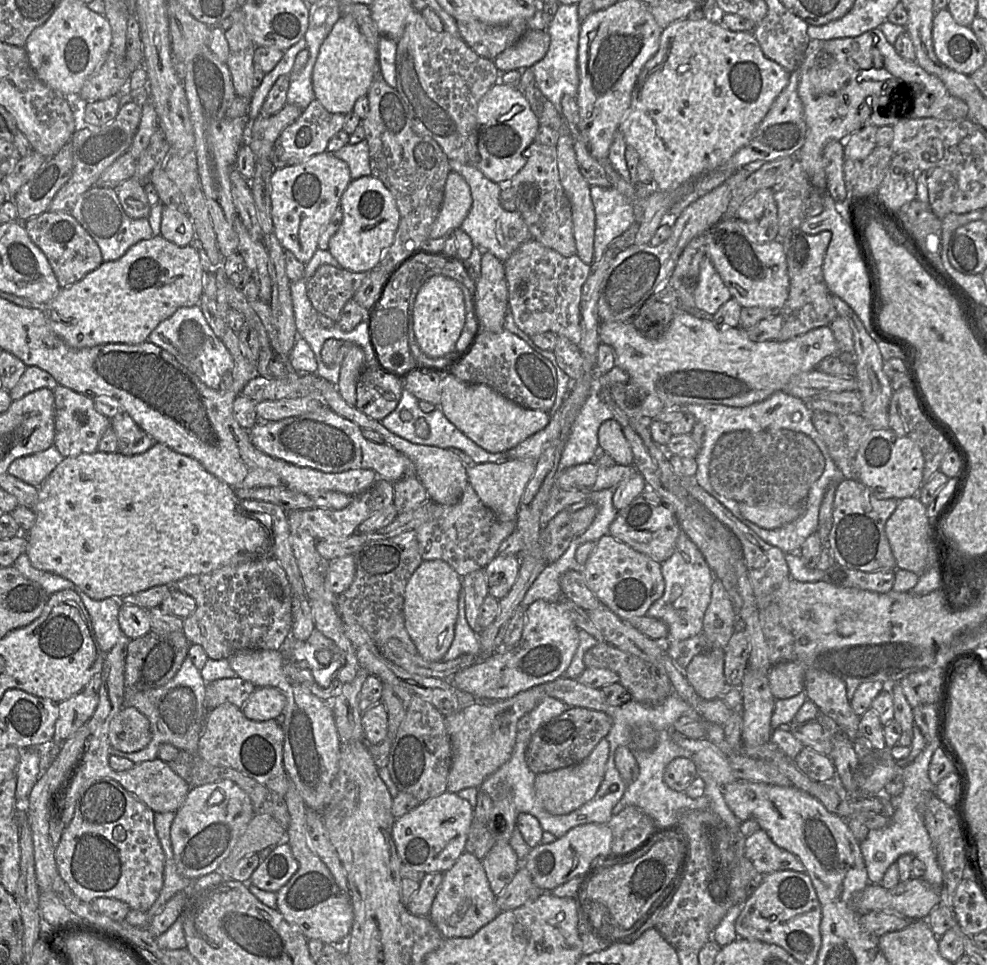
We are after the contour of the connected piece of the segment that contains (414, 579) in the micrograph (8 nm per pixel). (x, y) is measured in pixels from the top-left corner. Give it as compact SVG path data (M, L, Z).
M439 559L423 560L407 583L405 627L418 653L428 661L441 661L453 642L461 589L462 578L447 562Z

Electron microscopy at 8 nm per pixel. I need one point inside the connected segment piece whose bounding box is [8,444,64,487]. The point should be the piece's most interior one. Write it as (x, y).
(33, 469)

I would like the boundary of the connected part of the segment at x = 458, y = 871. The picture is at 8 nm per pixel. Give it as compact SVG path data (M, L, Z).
M464 851L456 863L443 873L442 883L437 890L428 917L444 939L471 937L501 912L496 899L497 896L490 888L482 860Z

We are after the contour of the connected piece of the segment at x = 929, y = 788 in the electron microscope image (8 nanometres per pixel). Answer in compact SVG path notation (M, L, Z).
M936 739L933 742L928 742L914 761L903 768L902 781L904 789L901 794L890 798L894 810L892 818L885 827L869 830L866 839L859 843L869 883L880 884L891 864L897 862L901 855L911 854L925 864L925 873L922 879L932 887L941 889L943 873L938 864L931 838L925 827L923 816L917 810L917 806L921 802L922 793L935 794L935 785L929 778L929 766L936 749L938 749Z

